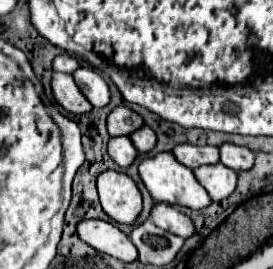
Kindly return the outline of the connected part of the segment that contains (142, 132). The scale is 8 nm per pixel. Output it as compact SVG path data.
M145 125L145 127L141 127L139 131L135 131L135 133L131 135L131 141L133 141L133 145L135 145L135 149L137 149L139 153L149 153L149 151L155 147L157 137L155 137L155 133Z

